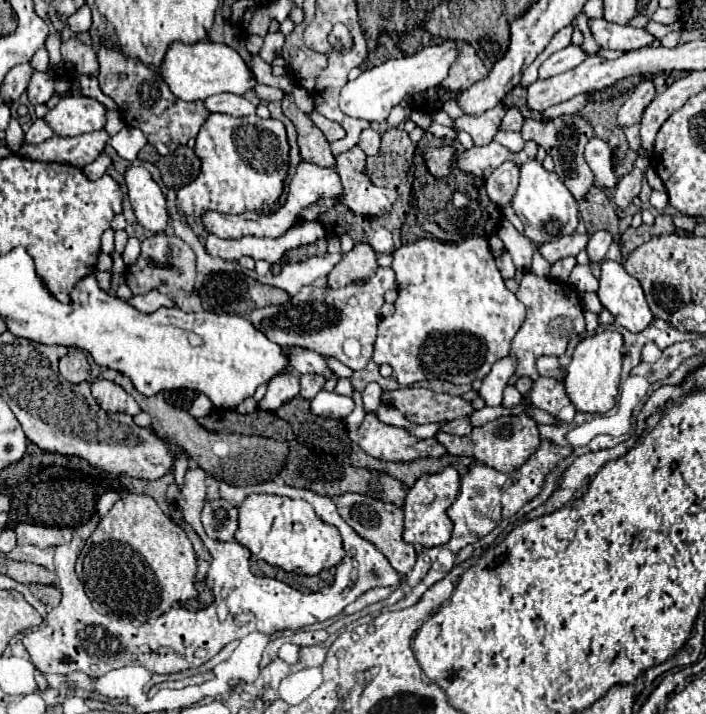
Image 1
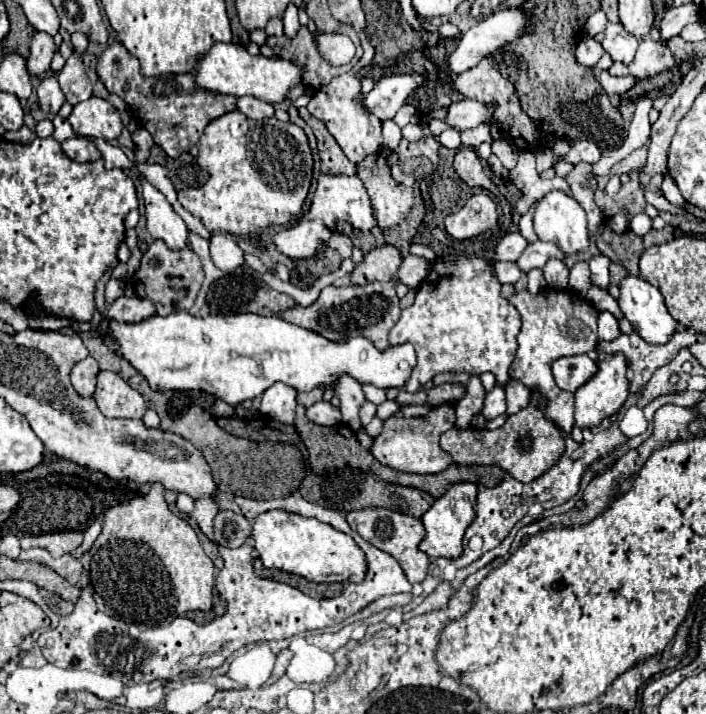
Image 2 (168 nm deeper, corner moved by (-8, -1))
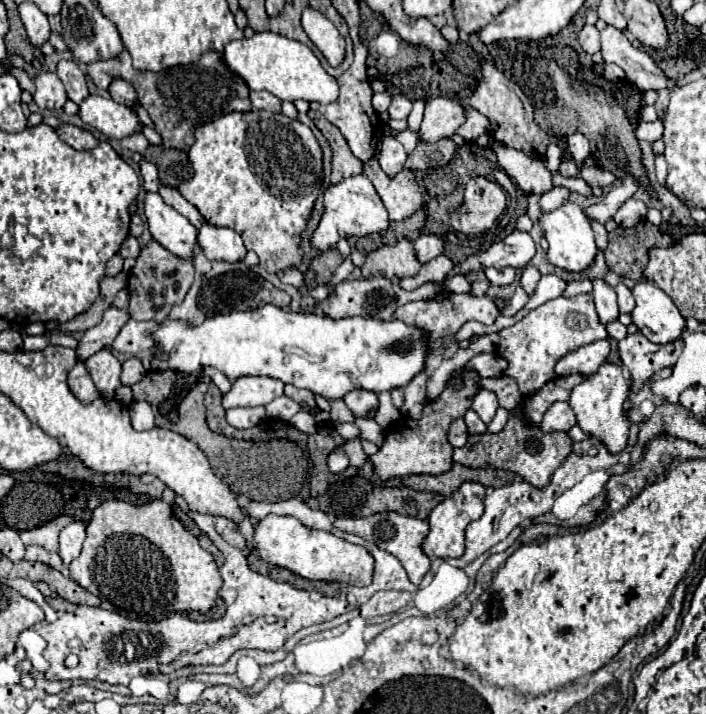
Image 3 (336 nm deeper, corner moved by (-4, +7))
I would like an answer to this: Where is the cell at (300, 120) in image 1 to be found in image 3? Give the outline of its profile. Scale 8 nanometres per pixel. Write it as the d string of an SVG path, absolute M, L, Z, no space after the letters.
M310 110L308 116L320 128L320 132L328 138L328 142L332 146L332 154L334 154L332 156L332 184L338 184L344 178L362 174L362 162L352 154L348 144L344 144L344 136L340 136L340 130L332 122L324 120L324 116L320 116L320 112Z

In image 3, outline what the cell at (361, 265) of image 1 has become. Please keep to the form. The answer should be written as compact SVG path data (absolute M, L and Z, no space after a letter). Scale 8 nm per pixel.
M400 240L396 246L382 246L376 252L370 252L366 256L366 264L362 266L364 278L384 276L384 278L406 278L416 276L422 268L422 262L418 262L414 244L410 240Z

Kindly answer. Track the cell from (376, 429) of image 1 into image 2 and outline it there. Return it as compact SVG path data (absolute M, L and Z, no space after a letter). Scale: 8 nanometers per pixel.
M438 406L424 418L404 418L404 416L390 416L382 424L382 432L372 442L372 456L398 472L414 472L414 474L436 474L442 472L452 464L452 456L440 450L438 438L454 428L454 406Z

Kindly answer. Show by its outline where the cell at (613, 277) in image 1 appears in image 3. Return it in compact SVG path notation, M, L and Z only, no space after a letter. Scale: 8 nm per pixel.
M638 282L632 294L636 298L632 320L650 342L670 344L682 336L686 330L686 320L670 296L666 296L656 284Z

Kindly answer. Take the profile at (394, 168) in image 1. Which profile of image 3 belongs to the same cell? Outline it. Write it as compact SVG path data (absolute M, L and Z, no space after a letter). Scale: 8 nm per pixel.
M444 138L434 144L418 144L416 150L408 156L406 168L408 170L428 170L428 168L438 168L446 166L454 160L456 142L452 138Z

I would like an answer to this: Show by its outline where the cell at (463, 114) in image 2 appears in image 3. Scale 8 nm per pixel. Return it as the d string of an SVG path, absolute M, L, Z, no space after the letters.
M440 96L426 102L418 138L420 142L438 142L442 138L452 138L460 124L464 124L464 110L460 104L452 98Z

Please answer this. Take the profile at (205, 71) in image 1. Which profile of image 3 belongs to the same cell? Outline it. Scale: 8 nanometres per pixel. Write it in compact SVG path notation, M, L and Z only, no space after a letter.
M260 32L254 34L252 38L230 42L224 48L224 62L228 64L228 68L232 68L232 72L236 72L246 80L250 90L266 90L280 100L288 102L308 100L330 104L340 94L336 78L322 68L320 60L306 44L274 32Z

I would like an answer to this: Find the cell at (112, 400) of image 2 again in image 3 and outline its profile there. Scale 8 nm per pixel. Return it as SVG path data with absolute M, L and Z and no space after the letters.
M102 348L100 352L92 354L84 364L86 364L96 388L102 392L102 396L112 398L114 392L122 386L120 384L122 370L120 370L120 362L116 360L116 356L108 348Z

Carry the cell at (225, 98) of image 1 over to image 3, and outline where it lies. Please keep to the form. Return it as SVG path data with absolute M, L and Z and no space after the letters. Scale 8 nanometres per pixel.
M250 92L250 100L254 110L266 110L266 112L278 114L282 108L282 102L270 92Z

